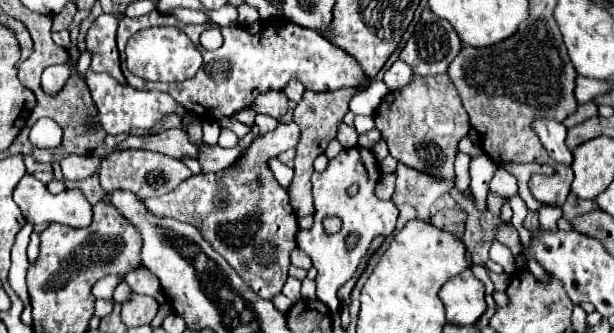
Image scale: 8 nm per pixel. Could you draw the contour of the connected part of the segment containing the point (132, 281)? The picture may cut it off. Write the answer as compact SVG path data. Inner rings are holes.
M142 265L136 267L136 269L132 269L132 271L128 271L124 279L126 279L126 283L132 287L134 293L154 297L154 299L158 301L158 305L162 305L162 303L166 301L164 293L160 291L160 283L158 283L158 279L156 279L152 273L144 271Z

